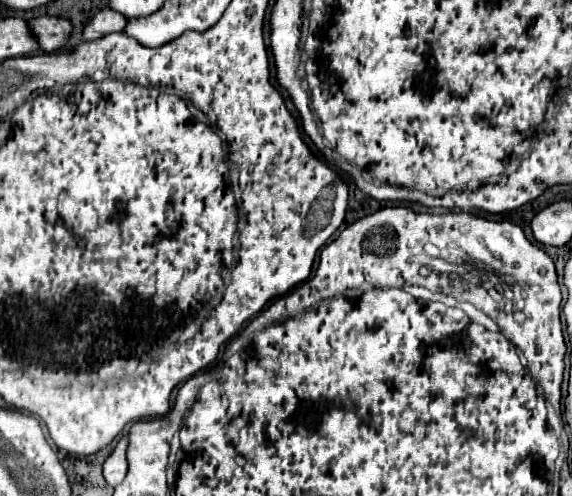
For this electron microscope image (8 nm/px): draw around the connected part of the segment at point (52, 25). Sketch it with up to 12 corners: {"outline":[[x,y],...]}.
{"outline":[[56,16],[30,20],[42,52],[66,50],[70,20]]}

